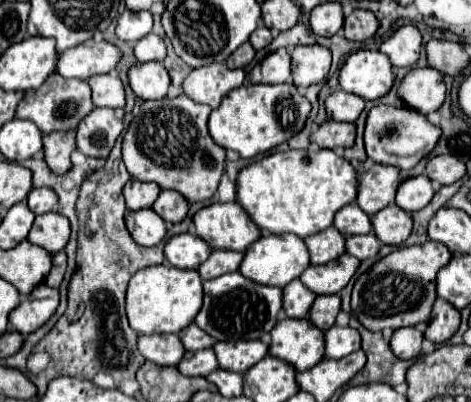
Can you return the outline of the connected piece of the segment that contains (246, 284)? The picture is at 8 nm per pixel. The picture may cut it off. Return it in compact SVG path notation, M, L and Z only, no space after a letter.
M239 271L225 273L221 277L205 281L203 291L205 291L203 307L195 323L217 341L261 339L265 333L269 333L275 327L279 311L283 307L283 289L253 283L251 279L245 279Z

